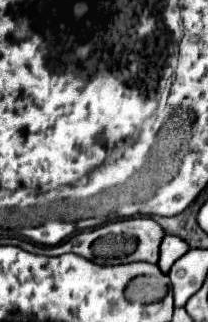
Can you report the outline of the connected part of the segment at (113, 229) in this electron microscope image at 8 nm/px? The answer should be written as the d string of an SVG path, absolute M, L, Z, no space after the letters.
M131 217L131 219L111 221L97 229L79 231L55 247L43 245L43 251L45 251L45 255L75 253L75 255L95 261L97 265L121 265L121 263L133 263L133 261L157 263L159 261L159 245L161 245L163 237L165 237L163 227L157 221L153 221L151 217Z

